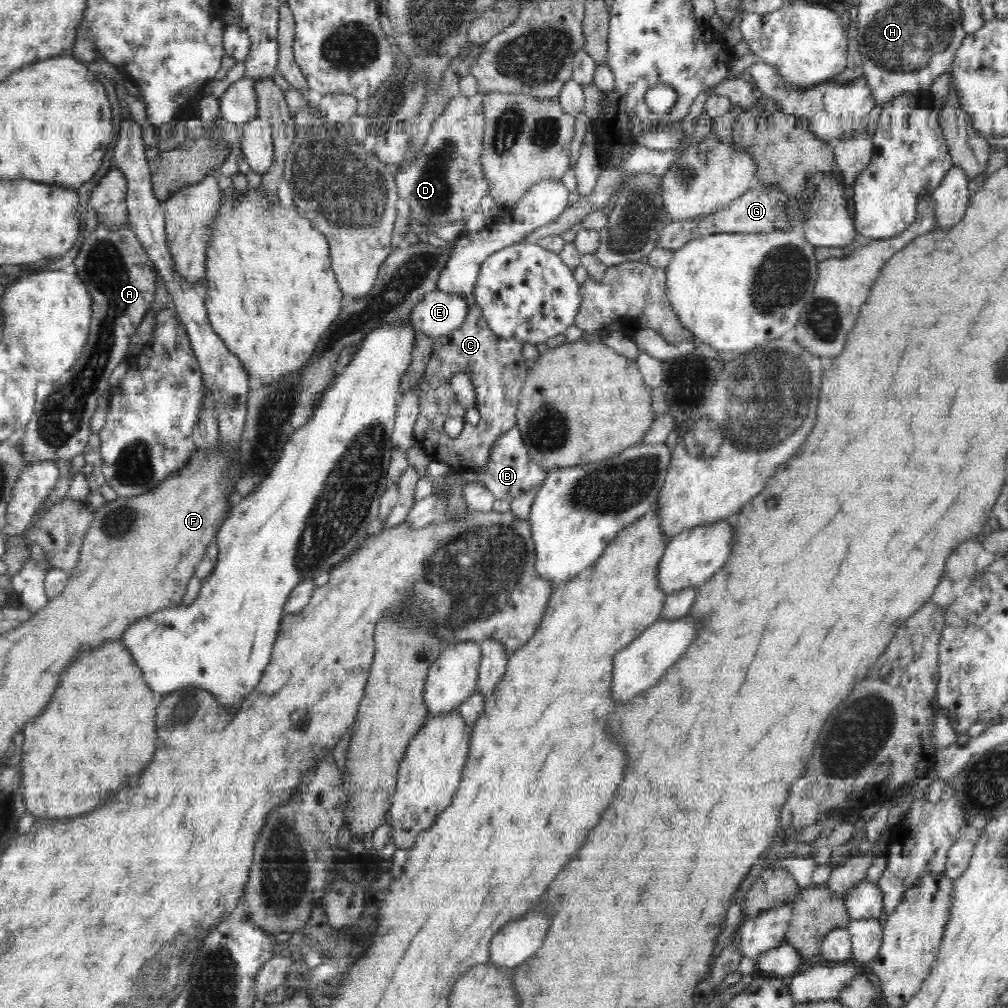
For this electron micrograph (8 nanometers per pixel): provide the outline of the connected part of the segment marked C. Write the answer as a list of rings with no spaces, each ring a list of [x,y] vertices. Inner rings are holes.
[[[477,305],[468,309],[464,322],[446,336],[435,340],[430,362],[425,370],[424,376],[418,380],[416,389],[422,388],[422,416],[416,424],[415,441],[424,449],[424,453],[431,461],[447,464],[456,474],[462,470],[482,468],[489,464],[491,451],[494,444],[508,430],[516,426],[516,411],[519,401],[519,392],[528,374],[527,359],[522,355],[524,343],[514,339],[506,339],[496,336],[488,328],[483,310]],[[456,374],[469,374],[475,392],[474,407],[480,412],[480,422],[474,426],[466,422],[464,408],[457,402],[454,391],[450,386],[450,380]],[[456,404],[455,408],[447,405]],[[426,412],[430,414],[438,412],[450,412],[450,416],[462,416],[464,429],[456,438],[450,438],[444,431],[444,424],[449,418],[440,418],[440,424],[436,424],[436,418],[426,420]],[[426,424],[434,424],[432,428],[440,428],[440,432],[428,432],[422,430]]]

